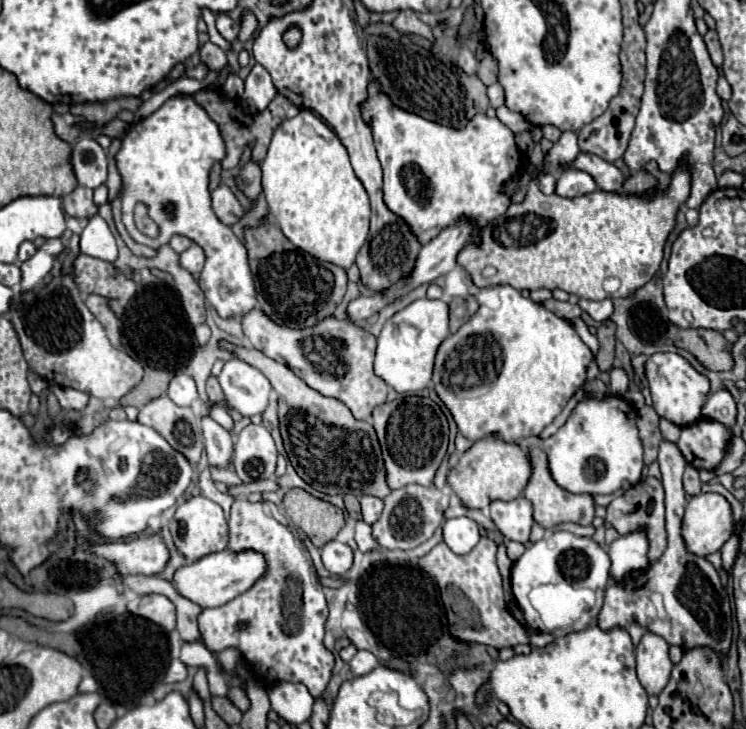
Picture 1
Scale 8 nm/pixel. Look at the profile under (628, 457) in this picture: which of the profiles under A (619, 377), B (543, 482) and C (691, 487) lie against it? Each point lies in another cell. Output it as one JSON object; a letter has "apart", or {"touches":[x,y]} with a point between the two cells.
{"A":{"touches":[616,395]},"B":{"touches":[556,482]},"C":"apart"}

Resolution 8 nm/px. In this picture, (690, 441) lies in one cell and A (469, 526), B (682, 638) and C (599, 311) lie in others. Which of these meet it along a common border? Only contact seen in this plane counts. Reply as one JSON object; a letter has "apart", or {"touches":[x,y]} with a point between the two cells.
{"A":"apart","B":{"touches":[681,453]},"C":"apart"}

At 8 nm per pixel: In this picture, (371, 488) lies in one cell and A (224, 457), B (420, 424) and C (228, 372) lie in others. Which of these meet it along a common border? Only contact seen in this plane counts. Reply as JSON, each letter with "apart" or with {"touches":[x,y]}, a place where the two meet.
{"A":"apart","B":{"touches":[381,455]},"C":{"touches":[258,371]}}

